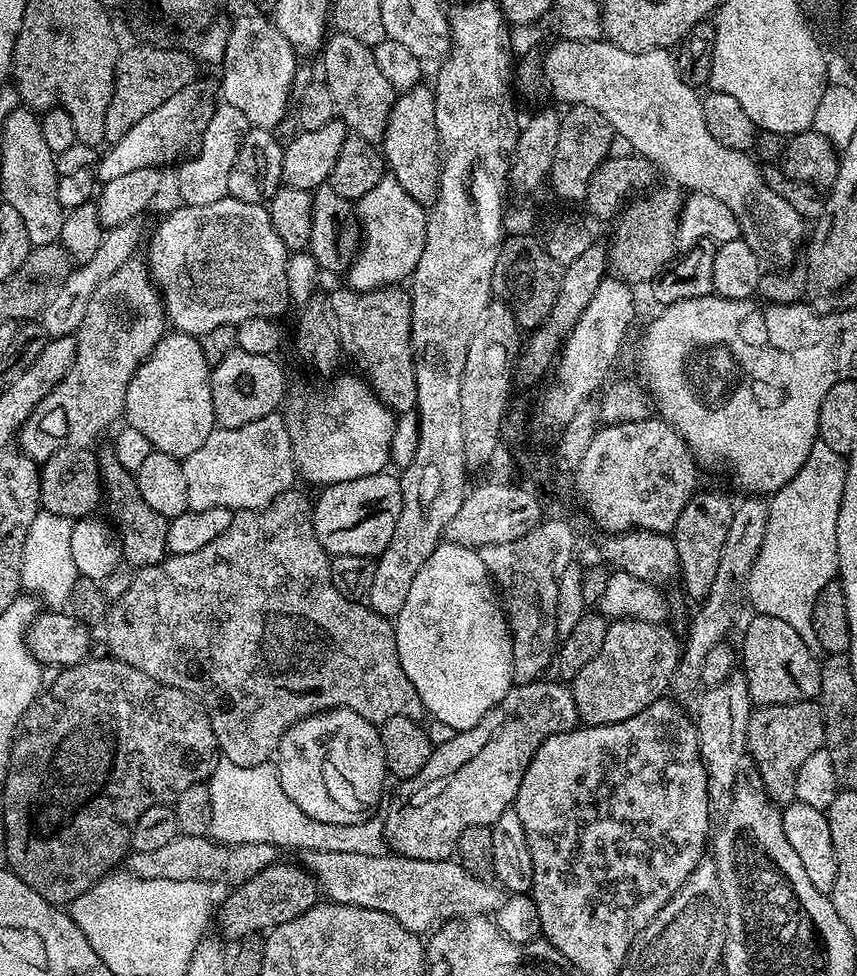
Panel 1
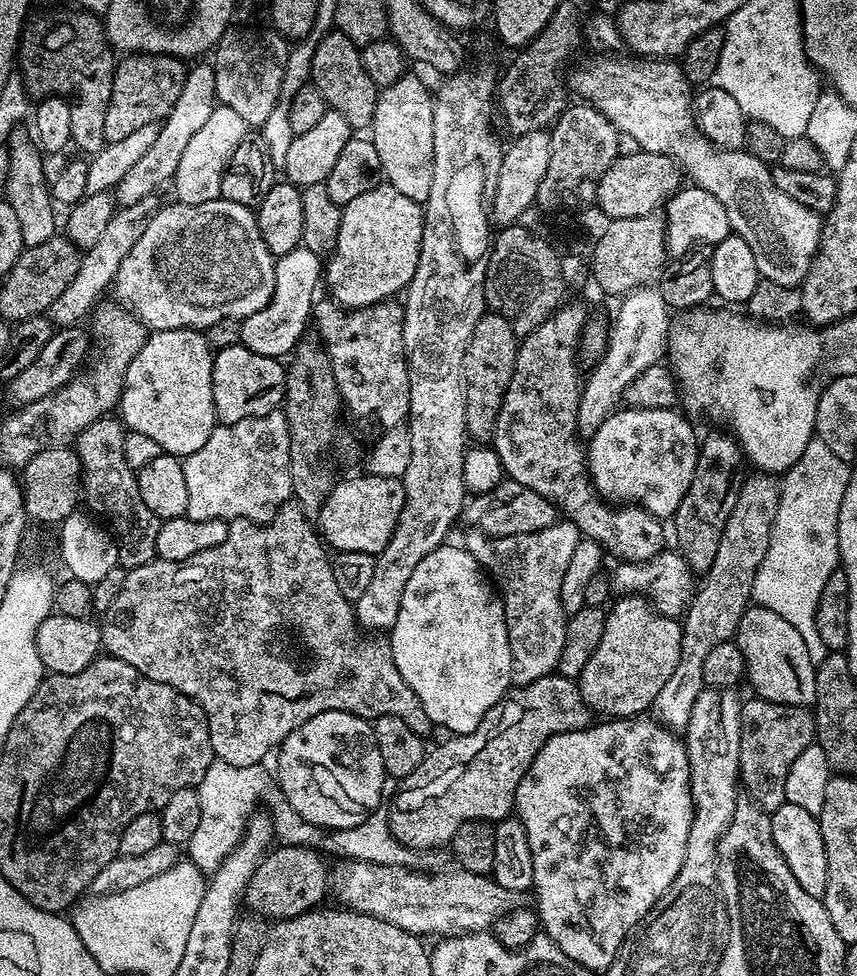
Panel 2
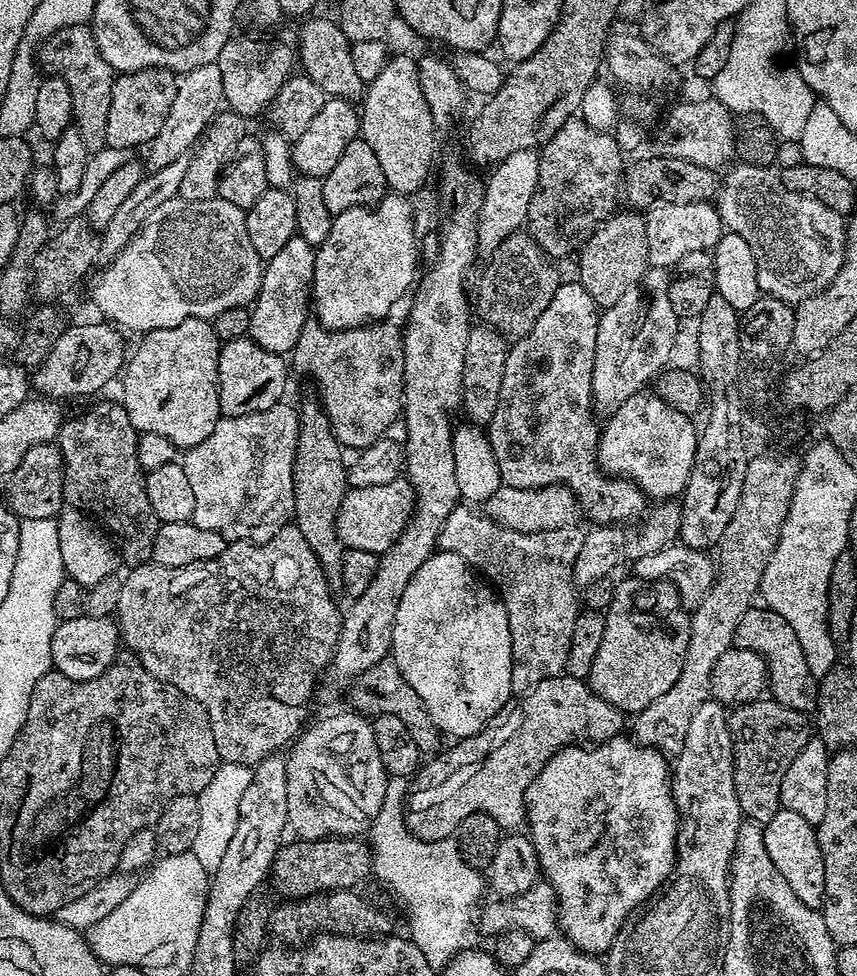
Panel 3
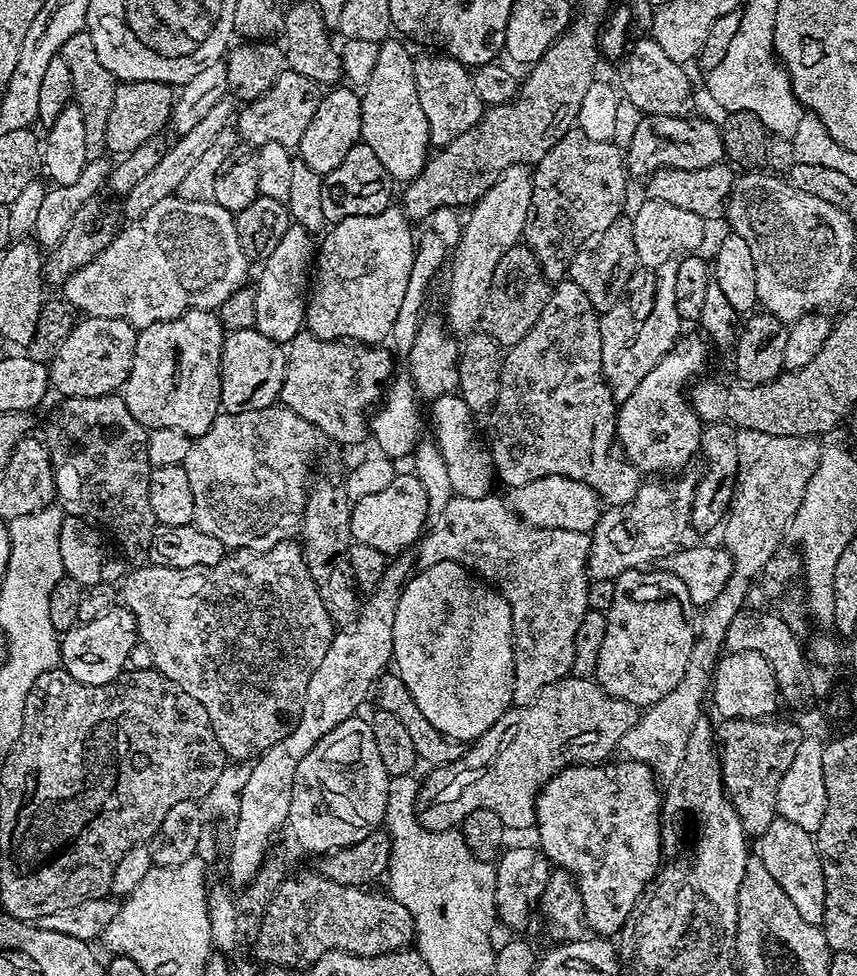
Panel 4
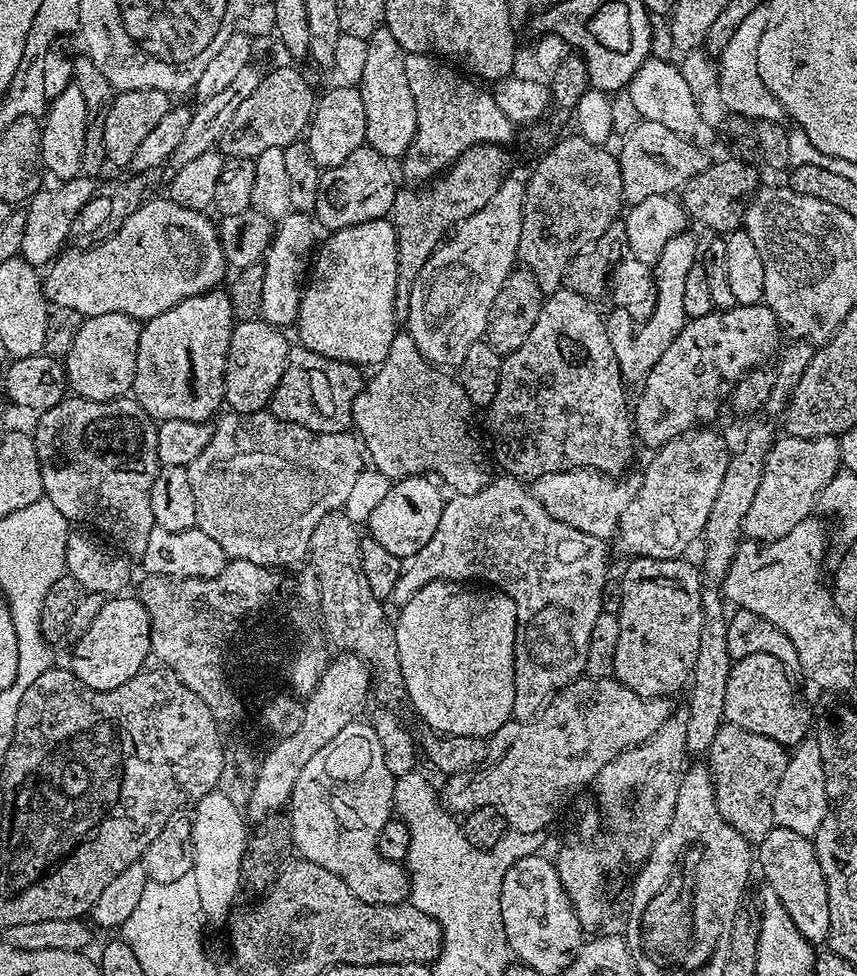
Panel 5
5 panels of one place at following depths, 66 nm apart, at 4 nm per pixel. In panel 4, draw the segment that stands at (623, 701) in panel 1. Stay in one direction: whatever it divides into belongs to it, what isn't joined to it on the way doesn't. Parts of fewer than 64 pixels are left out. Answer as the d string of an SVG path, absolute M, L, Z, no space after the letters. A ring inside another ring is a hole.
M645 566L642 568L631 568L626 570L621 576L615 579L614 586L614 602L606 613L608 618L608 625L606 626L606 638L602 640L602 650L598 652L598 666L596 667L596 675L594 677L596 683L602 685L608 693L612 696L617 696L635 704L637 706L651 706L656 704L660 699L664 698L666 694L673 690L674 686L682 679L682 674L686 671L686 666L689 665L690 652L694 647L696 640L698 620L694 613L694 605L690 598L690 590L686 588L686 582L673 572L669 572L660 566Z

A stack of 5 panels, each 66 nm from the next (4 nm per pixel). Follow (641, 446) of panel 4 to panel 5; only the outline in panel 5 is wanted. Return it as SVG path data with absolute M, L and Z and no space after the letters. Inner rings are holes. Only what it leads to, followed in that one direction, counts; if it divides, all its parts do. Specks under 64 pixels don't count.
M761 302L758 304L736 304L724 311L714 310L702 318L694 318L685 323L684 329L666 346L662 358L654 362L639 385L640 397L634 400L634 432L649 450L661 448L672 440L677 440L686 432L691 432L697 426L708 426L720 412L720 403L725 403L726 394L730 393L735 384L746 372L753 371L763 356L775 357L778 345L781 343L781 325L776 319L774 310Z

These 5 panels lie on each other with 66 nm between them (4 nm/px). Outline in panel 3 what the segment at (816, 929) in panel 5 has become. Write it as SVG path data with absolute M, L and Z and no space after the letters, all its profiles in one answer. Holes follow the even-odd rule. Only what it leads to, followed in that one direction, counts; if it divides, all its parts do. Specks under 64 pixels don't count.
M781 807L780 811L774 814L774 818L770 818L770 822L763 825L762 831L766 842L766 854L770 854L770 862L774 862L774 866L778 866L778 874L782 874L782 878L786 878L786 882L790 882L790 890L794 890L794 894L798 894L798 899L806 902L806 906L817 910L823 909L826 870L824 869L824 855L820 849L814 825L806 822L806 818L802 818L802 814L794 814L794 810Z

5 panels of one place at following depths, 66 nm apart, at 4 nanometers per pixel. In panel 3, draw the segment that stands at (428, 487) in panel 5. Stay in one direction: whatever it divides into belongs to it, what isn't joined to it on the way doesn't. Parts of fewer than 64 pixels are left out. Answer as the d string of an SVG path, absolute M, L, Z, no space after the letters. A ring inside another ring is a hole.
M407 478L385 482L383 486L349 488L336 515L336 533L345 548L383 554L387 548L394 546L415 507L416 495Z

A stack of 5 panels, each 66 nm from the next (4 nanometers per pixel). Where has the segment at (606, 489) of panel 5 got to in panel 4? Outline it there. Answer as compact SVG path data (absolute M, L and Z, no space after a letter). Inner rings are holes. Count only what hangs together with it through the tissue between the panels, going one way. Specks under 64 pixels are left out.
M547 476L511 489L510 507L530 526L591 533L592 527L600 521L602 501L586 482L566 476Z

